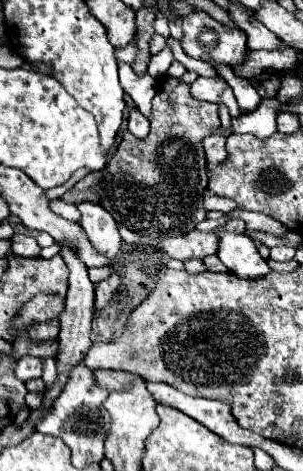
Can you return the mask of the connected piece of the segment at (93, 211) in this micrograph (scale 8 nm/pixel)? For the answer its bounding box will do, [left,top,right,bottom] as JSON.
[76,202,122,260]

